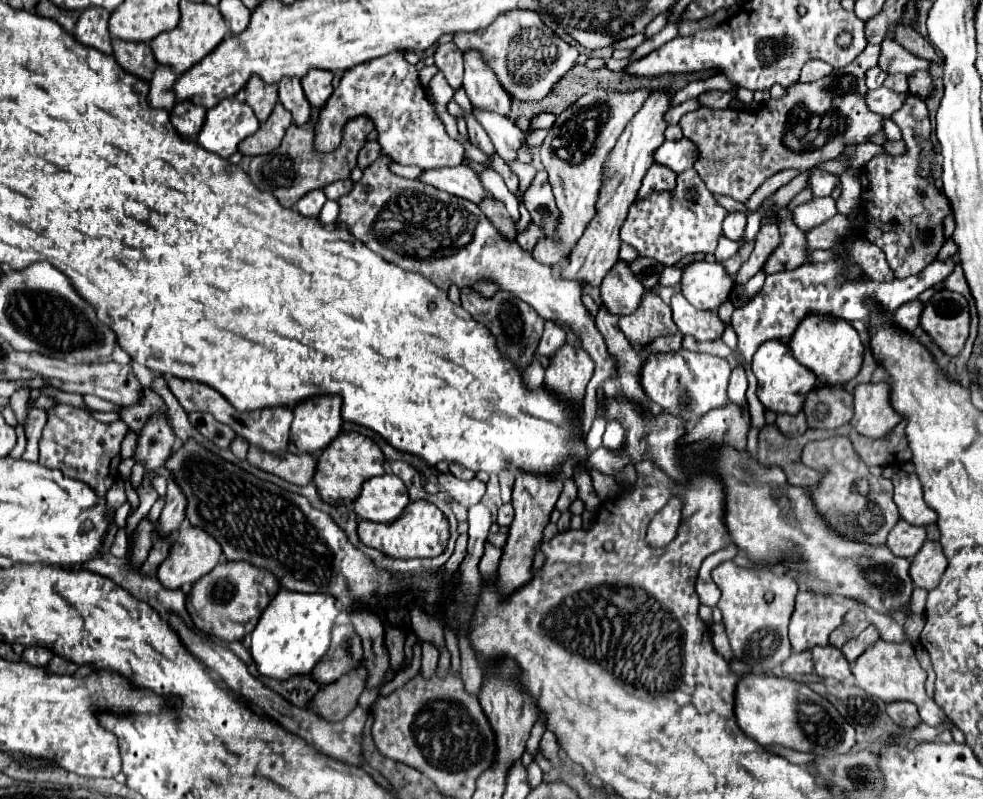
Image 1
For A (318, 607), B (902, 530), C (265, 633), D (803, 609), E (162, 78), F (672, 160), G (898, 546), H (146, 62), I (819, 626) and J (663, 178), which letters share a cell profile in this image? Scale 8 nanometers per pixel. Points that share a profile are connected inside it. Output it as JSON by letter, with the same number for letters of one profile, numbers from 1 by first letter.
{"A":1,"B":2,"C":1,"D":3,"E":4,"F":5,"G":2,"H":6,"I":3,"J":7}

